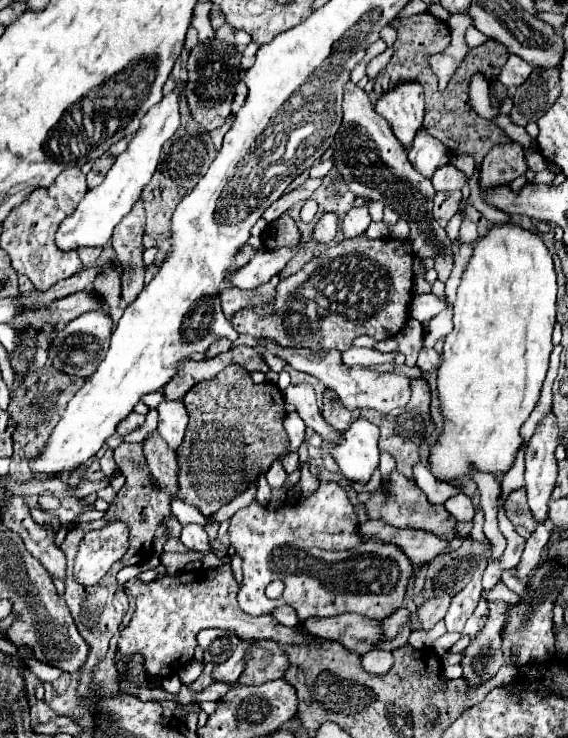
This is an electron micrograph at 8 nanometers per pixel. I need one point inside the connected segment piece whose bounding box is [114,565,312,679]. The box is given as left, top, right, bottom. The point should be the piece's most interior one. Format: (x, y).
(170, 611)

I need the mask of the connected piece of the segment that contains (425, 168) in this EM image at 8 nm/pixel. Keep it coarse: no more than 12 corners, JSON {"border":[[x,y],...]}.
{"border":[[422,129],[408,151],[408,161],[432,177],[450,161],[440,141]]}

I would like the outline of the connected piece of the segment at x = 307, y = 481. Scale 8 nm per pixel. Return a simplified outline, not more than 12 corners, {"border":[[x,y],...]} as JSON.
{"border":[[304,463],[300,469],[302,499],[318,489],[318,479]]}

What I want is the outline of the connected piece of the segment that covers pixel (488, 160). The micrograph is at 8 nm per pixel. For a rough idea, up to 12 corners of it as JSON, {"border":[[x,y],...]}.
{"border":[[516,145],[492,149],[480,167],[480,189],[510,185],[526,173]]}

